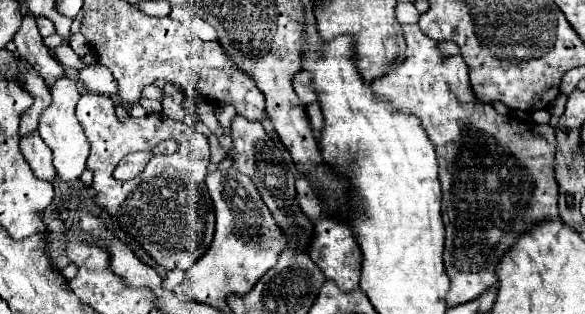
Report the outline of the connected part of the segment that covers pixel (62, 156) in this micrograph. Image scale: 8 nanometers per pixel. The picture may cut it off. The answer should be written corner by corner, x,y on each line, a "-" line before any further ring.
61,76
51,86
51,98
53,98
51,104
47,106
47,110
43,110
43,114
39,118
39,134
53,152
53,166
57,170
57,176
67,184
73,184
81,176
81,172
85,170
85,162
89,156
87,136
83,134
81,124
75,118
75,106
79,100
79,92
77,92
75,82
69,76
65,76
65,78

